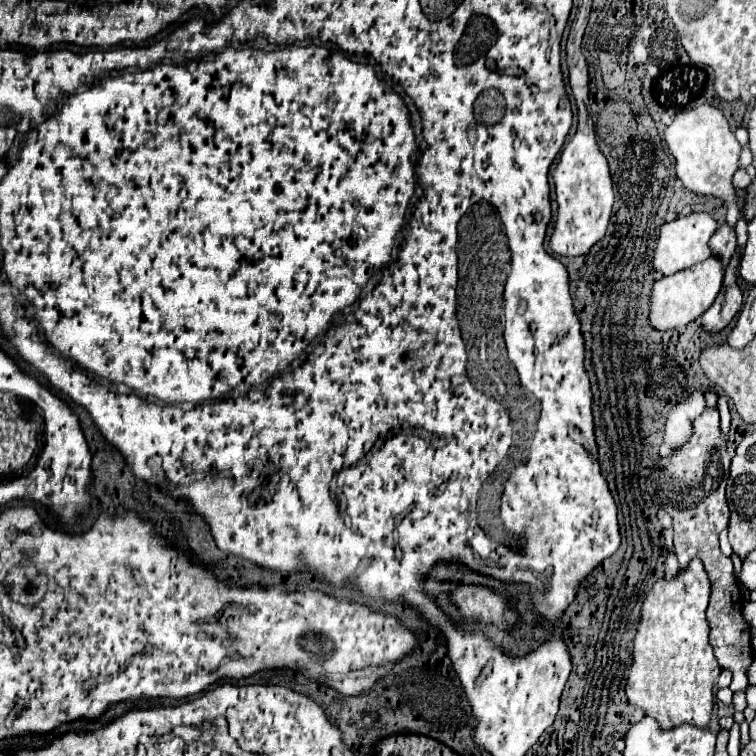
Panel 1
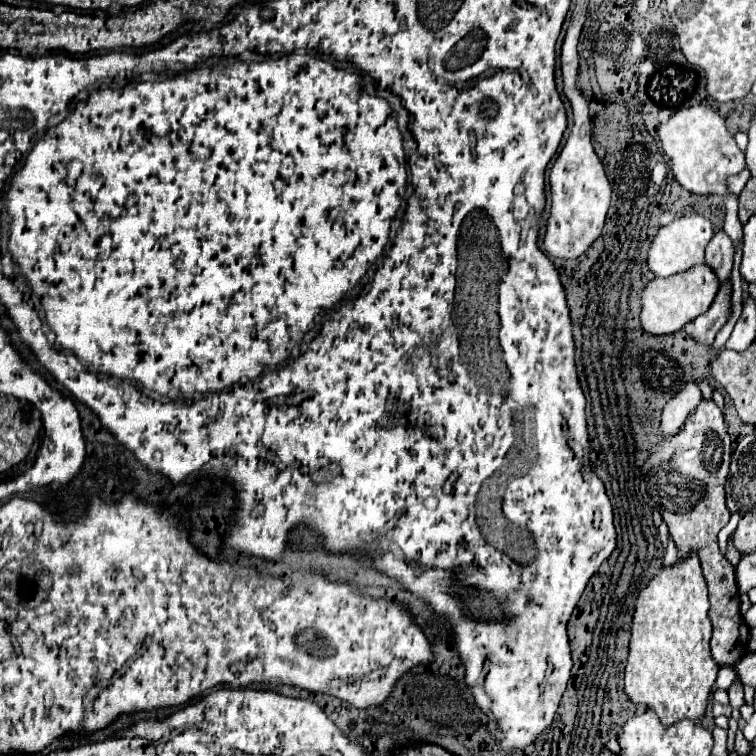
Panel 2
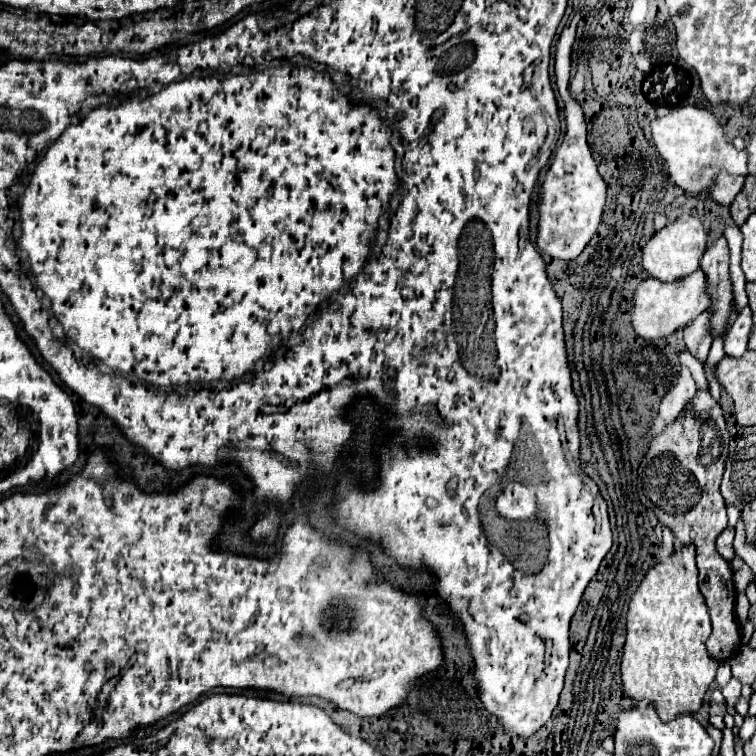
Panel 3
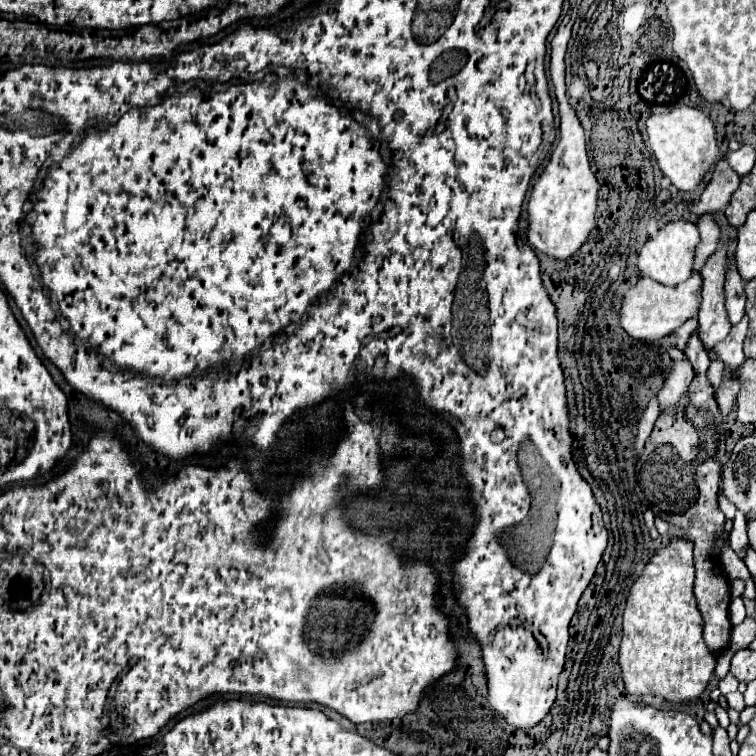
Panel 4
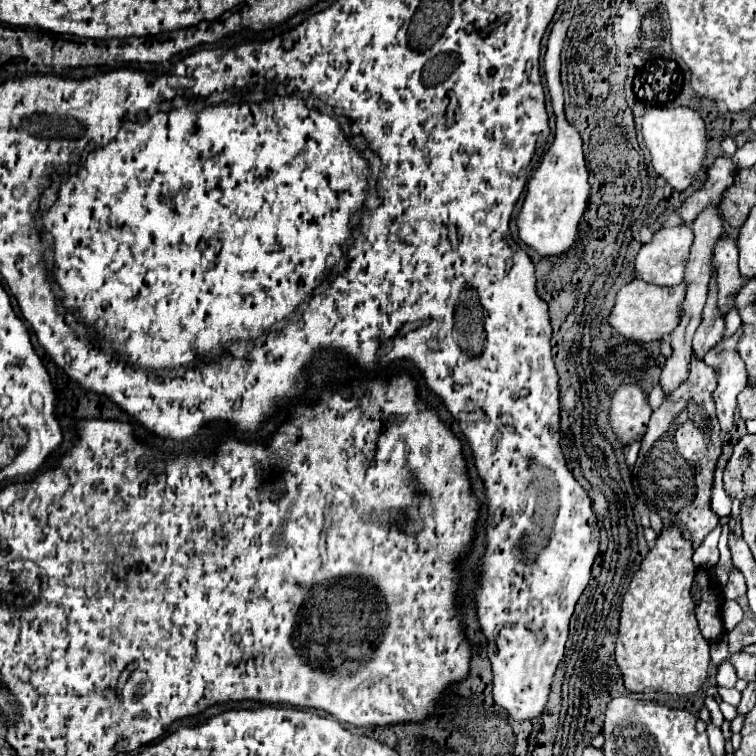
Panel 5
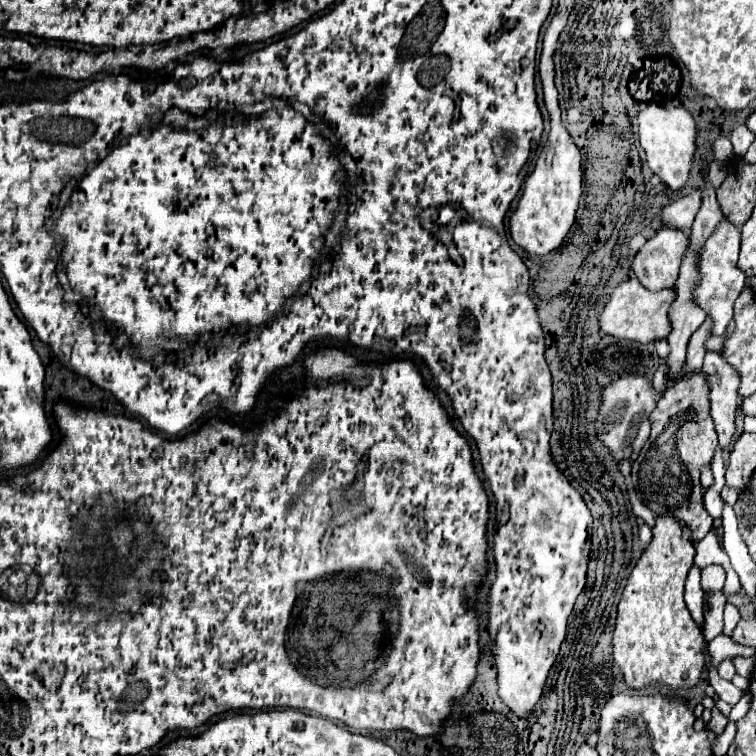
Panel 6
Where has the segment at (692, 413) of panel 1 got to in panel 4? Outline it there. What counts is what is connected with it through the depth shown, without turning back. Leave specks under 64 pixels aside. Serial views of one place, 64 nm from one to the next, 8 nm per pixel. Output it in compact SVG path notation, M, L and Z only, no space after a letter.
M674 362L672 372L668 374L664 388L658 394L660 410L678 406L680 400L684 400L684 396L688 394L692 378L694 378L694 372L692 372L692 366L688 362Z

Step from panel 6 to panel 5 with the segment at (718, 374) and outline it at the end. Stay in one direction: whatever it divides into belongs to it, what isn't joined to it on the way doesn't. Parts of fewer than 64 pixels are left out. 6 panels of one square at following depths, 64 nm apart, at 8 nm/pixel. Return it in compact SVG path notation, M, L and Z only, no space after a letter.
M742 326L738 328L736 334L724 338L720 344L712 346L704 362L712 368L720 370L718 378L718 388L714 392L714 402L716 402L716 414L720 420L720 426L724 432L732 428L734 422L734 410L736 410L736 396L742 392L746 384L746 366L740 354L736 352L736 344L740 342L742 336Z

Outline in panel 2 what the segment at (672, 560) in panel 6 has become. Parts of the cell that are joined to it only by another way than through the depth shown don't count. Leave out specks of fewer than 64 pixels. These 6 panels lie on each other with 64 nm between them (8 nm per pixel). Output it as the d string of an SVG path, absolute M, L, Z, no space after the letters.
M692 554L688 560L680 560L672 568L662 568L662 572L656 574L638 596L624 674L624 692L628 694L628 698L634 704L642 702L652 708L664 726L676 724L682 718L700 722L706 714L708 698L720 670L710 654L710 636L712 624L708 618L708 584L704 580L698 556Z

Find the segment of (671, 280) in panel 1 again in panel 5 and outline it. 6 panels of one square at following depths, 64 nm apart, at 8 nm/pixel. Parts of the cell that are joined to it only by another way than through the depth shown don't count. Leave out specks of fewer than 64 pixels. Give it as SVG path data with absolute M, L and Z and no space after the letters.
M636 278L618 292L616 306L608 318L608 324L614 326L624 338L628 338L632 342L660 340L680 324L686 288L688 288L688 284L678 284L678 286L666 288L666 286L648 284L642 278Z

